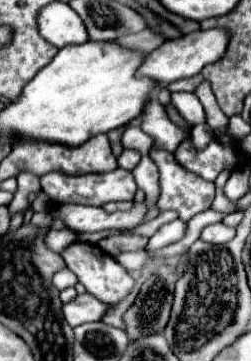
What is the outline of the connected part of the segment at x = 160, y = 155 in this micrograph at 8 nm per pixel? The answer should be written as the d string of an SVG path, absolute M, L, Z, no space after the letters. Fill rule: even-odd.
M152 148L150 158L160 170L160 210L174 210L180 214L182 222L188 222L192 216L212 206L214 182L206 182L198 174L184 170L178 160L166 150Z

